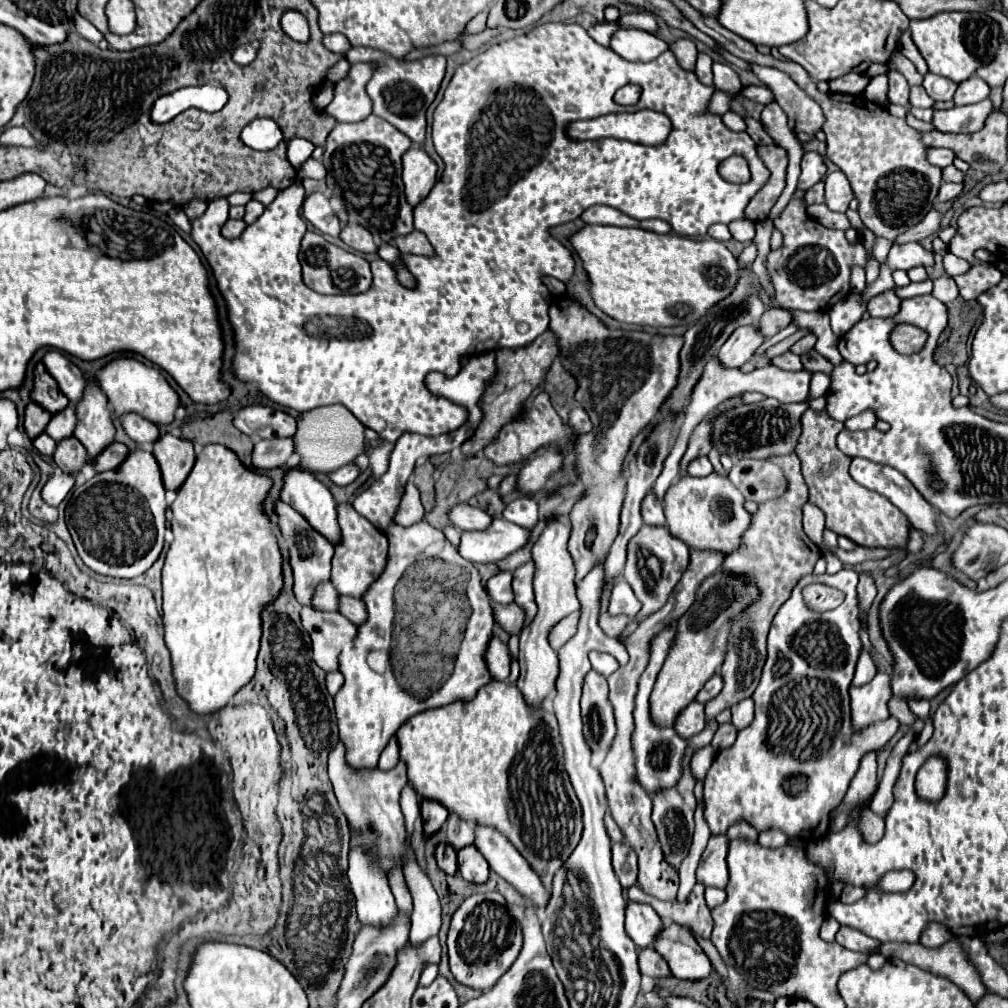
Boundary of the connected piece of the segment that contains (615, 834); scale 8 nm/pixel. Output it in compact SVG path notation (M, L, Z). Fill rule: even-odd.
M606 813L605 817L604 817L604 824L605 824L605 828L606 831L610 837L610 839L613 842L620 842L623 840L623 834L621 834L621 831L619 830L619 827L617 826L617 824L615 823L615 821L613 820L612 816L608 813Z

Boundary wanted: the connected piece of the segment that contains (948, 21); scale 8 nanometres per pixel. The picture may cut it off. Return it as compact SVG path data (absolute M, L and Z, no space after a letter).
M941 12L927 20L911 20L909 32L921 56L925 58L929 72L959 84L973 76L979 66L993 60L999 48L1001 28L983 12Z

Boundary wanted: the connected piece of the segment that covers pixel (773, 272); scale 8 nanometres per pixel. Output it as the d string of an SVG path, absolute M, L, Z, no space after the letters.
M793 198L773 223L776 229L783 232L785 240L783 240L783 246L777 250L771 250L765 260L765 266L767 266L767 272L771 278L771 286L775 290L775 294L769 296L765 292L765 288L759 284L759 298L765 302L765 308L791 308L791 310L805 310L805 312L811 312L811 310L821 312L821 310L829 310L835 302L839 302L841 298L845 298L849 294L851 266L867 266L867 262L869 262L869 254L861 242L851 244L845 238L843 230L825 228L817 220L809 218L809 214L805 212L805 206L799 198L797 200Z

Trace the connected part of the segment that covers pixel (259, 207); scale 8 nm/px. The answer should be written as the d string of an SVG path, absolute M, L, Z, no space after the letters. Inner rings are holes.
M252 199L245 205L245 215L243 220L247 224L252 224L264 212L265 206L255 199Z

